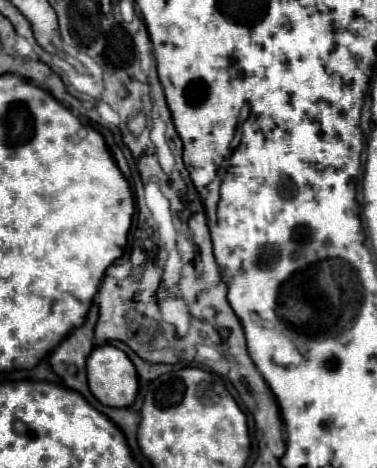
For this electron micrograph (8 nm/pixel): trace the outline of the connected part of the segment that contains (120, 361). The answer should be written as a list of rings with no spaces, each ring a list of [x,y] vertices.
[[[98,346],[88,356],[88,384],[92,394],[106,406],[132,406],[138,392],[136,368],[116,346]]]

